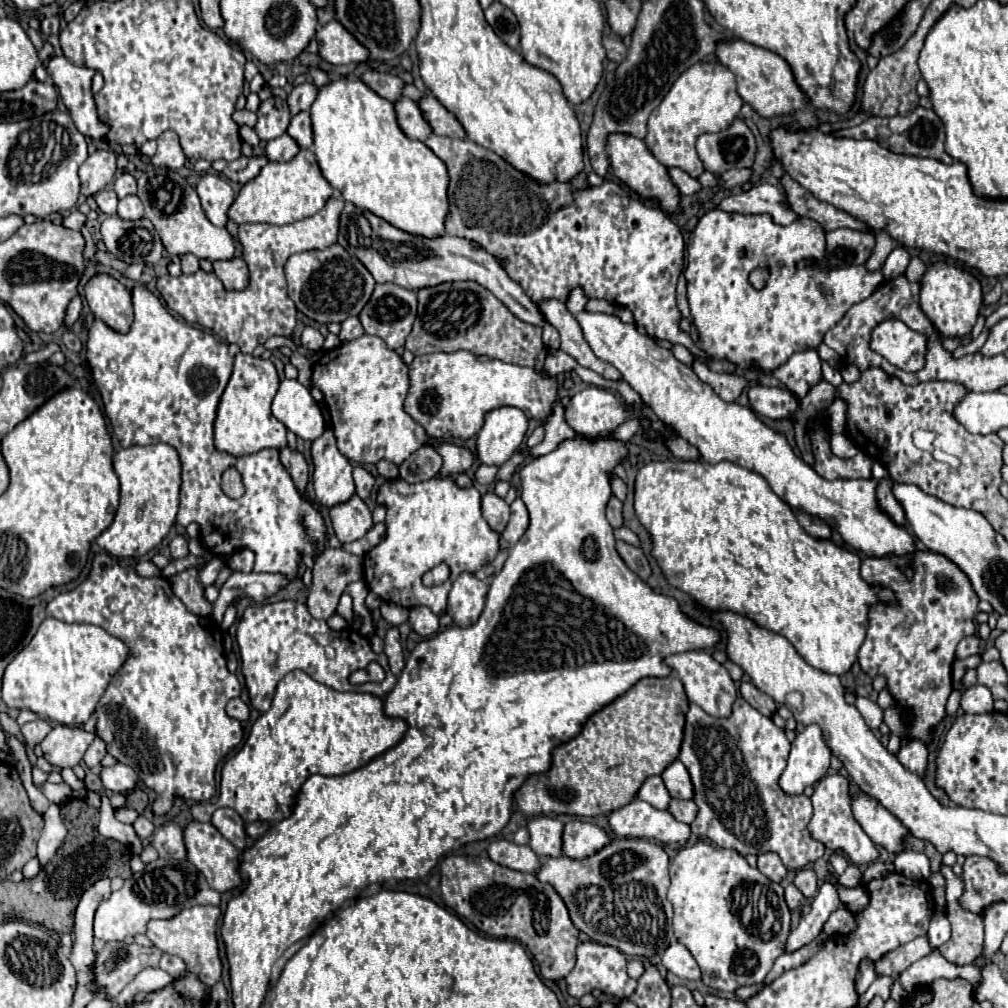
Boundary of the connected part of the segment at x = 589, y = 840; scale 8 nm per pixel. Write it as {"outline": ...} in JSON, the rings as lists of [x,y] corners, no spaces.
{"outline":[[[570,820],[564,824],[564,834],[562,834],[562,854],[568,858],[582,860],[586,856],[592,856],[598,852],[598,848],[604,848],[610,842],[608,834],[590,822],[584,820]]]}

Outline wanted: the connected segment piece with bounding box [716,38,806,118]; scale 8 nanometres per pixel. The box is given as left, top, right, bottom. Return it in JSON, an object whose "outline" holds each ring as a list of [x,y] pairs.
{"outline":[[[732,38],[732,40],[716,42],[716,58],[720,60],[720,64],[724,64],[736,76],[740,98],[746,104],[750,104],[760,116],[770,118],[770,116],[788,114],[792,110],[806,106],[806,96],[794,82],[794,74],[792,74],[788,62],[784,58],[780,58],[778,54],[764,50],[760,46],[754,46],[750,42],[744,42],[740,38]]]}

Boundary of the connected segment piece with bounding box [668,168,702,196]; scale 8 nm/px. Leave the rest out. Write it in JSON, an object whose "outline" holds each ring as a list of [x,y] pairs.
{"outline":[[[670,168],[668,170],[670,172],[670,176],[672,176],[672,182],[678,186],[678,190],[682,192],[682,194],[686,194],[686,196],[692,196],[692,194],[696,194],[696,192],[700,192],[700,182],[696,180],[696,178],[690,178],[686,172],[682,172],[680,168]]]}

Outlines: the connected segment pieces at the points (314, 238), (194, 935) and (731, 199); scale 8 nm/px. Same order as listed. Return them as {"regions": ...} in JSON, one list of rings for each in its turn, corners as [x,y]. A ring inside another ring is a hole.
{"regions":[[[[332,196],[326,206],[304,220],[272,226],[272,224],[242,224],[238,228],[238,242],[242,244],[242,258],[248,264],[250,282],[244,290],[226,290],[214,272],[198,270],[172,278],[170,274],[158,278],[158,290],[166,304],[184,320],[202,324],[214,330],[228,344],[238,344],[244,354],[252,354],[258,344],[272,336],[292,336],[296,326],[296,308],[288,296],[284,264],[296,252],[324,250],[336,242],[338,218],[344,200]]],[[[192,906],[188,910],[178,912],[174,918],[168,920],[150,920],[148,922],[148,930],[146,936],[152,940],[152,944],[166,952],[166,954],[174,954],[180,956],[188,970],[200,978],[200,982],[210,988],[212,984],[216,984],[222,976],[222,964],[218,958],[218,942],[216,942],[216,922],[220,916],[220,908],[216,906]]],[[[758,184],[750,192],[728,196],[722,200],[720,210],[730,214],[768,214],[780,226],[788,226],[800,218],[790,208],[786,194],[772,184]]]]}

